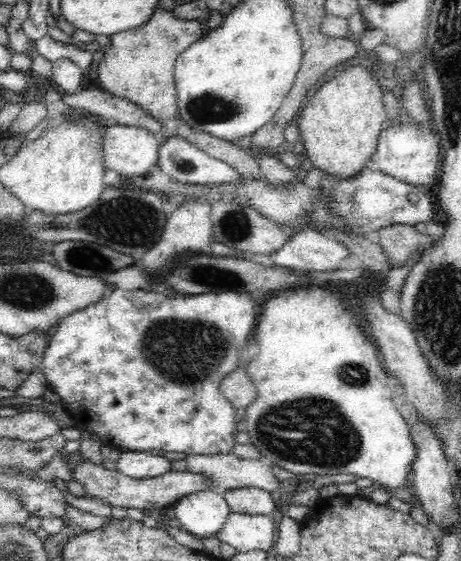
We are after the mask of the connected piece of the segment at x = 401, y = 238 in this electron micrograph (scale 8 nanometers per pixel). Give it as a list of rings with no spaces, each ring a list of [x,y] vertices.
[[[388,225],[374,235],[388,253],[394,267],[405,263],[420,245],[420,230],[412,225]]]

